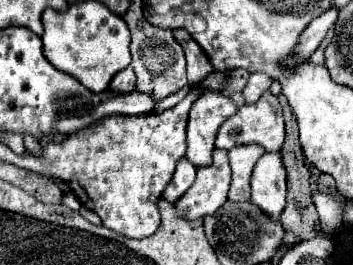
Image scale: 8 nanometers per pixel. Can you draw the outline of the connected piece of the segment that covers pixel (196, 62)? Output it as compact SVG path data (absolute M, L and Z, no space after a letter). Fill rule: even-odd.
M176 28L176 30L172 30L172 34L180 42L180 46L184 48L186 62L188 62L188 82L190 82L190 86L198 84L200 80L204 80L212 72L212 64L208 62L204 50L200 50L200 46L192 40L192 36L184 28Z

